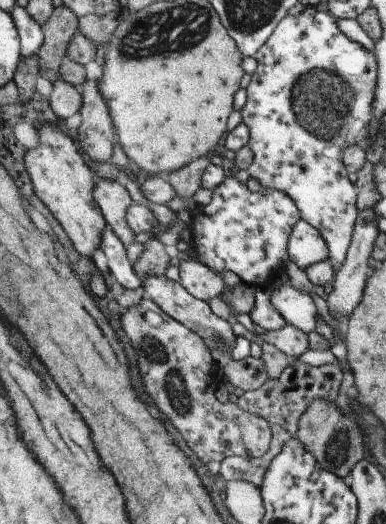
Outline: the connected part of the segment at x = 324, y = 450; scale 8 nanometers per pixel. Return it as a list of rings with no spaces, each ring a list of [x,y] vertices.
[[[325,400],[314,401],[301,418],[296,438],[310,451],[318,464],[328,472],[333,472],[343,479],[349,479],[353,468],[366,456],[364,434],[358,428],[354,416],[342,416],[334,403]]]

